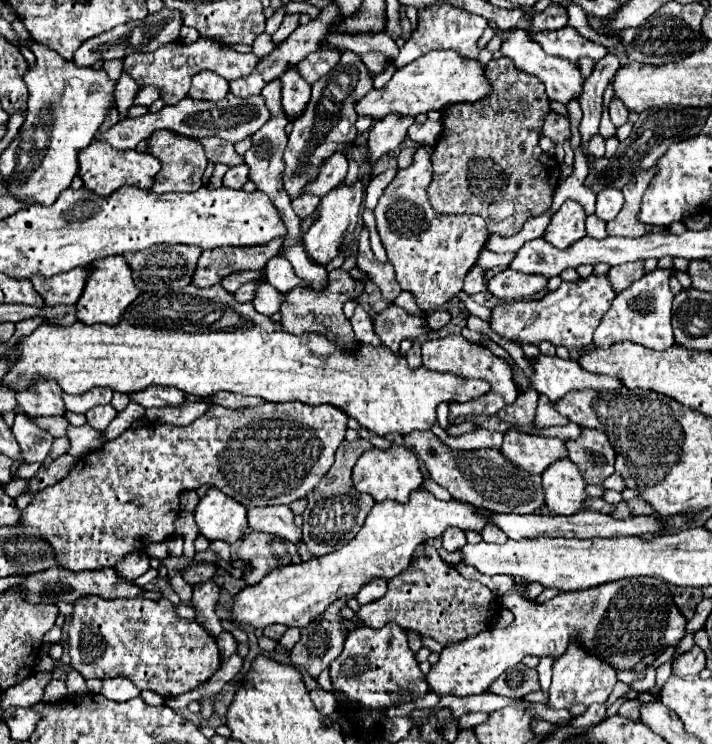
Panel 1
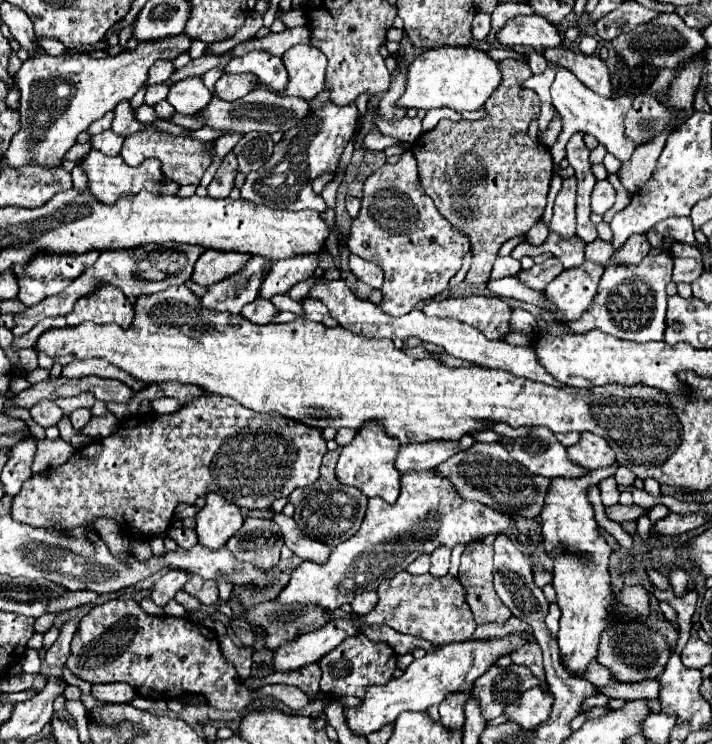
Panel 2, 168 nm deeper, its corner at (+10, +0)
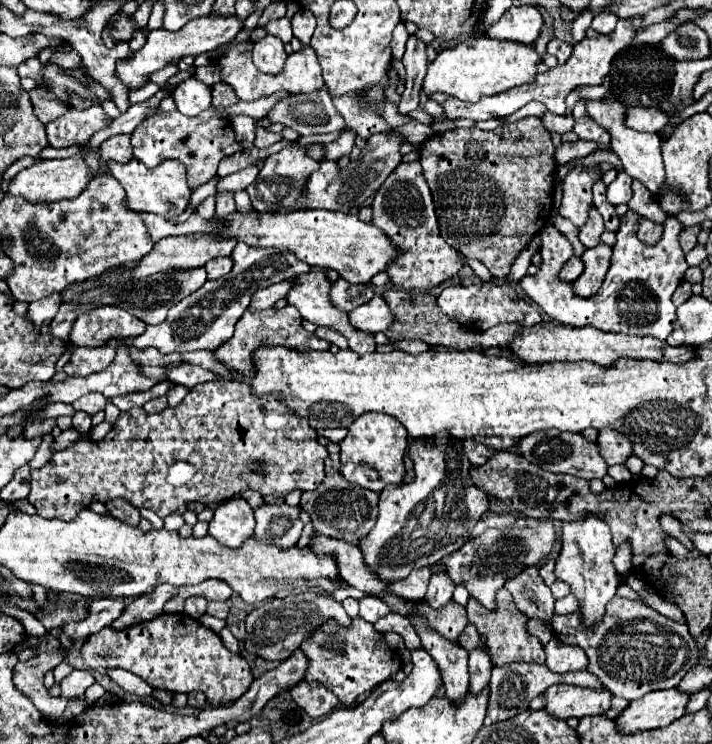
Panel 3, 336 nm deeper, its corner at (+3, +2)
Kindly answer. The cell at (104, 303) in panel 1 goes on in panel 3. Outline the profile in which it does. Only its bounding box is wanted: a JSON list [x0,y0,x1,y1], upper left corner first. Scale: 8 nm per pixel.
[71,306,145,346]

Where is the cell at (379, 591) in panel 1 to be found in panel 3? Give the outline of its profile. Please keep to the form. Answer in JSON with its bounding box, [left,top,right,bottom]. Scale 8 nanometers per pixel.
[359,596,389,622]

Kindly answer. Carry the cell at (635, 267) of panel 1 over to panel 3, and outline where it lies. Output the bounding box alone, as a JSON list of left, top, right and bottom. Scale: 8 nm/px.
[637,218,663,244]

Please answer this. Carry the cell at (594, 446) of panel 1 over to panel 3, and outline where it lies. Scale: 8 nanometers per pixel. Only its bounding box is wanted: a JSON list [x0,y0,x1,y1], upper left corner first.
[597,428,631,466]

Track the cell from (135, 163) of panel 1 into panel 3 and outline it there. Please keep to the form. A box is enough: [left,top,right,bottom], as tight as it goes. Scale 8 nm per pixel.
[107,158,191,218]

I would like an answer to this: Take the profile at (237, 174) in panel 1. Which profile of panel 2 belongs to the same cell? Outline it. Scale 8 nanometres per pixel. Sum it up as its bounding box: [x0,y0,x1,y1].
[208,152,238,198]

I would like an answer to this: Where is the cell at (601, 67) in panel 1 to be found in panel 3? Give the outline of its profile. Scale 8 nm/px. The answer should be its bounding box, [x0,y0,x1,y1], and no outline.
[579,208,605,248]

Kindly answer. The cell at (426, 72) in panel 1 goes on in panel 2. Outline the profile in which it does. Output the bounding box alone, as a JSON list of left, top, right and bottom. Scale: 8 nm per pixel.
[398,46,502,112]

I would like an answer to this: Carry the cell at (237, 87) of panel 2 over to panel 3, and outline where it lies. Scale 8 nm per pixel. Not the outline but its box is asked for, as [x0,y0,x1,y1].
[213,82,239,106]

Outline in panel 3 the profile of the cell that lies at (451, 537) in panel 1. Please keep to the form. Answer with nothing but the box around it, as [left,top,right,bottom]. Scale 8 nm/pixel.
[425,568,455,608]

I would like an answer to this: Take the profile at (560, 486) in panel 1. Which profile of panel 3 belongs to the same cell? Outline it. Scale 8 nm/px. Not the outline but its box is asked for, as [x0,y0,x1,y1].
[555,514,623,628]

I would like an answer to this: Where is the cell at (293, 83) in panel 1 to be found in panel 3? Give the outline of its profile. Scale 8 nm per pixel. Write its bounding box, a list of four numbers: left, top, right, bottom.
[253,34,287,74]

